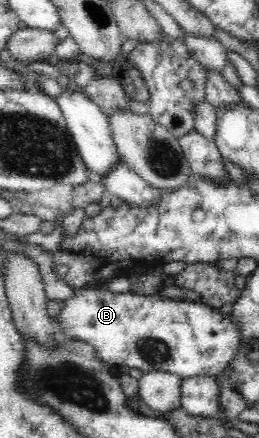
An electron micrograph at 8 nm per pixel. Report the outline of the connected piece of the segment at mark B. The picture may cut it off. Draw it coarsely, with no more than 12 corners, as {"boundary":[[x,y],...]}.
{"boundary":[[78,291],[60,329],[110,366],[226,370],[237,323],[202,302]]}

